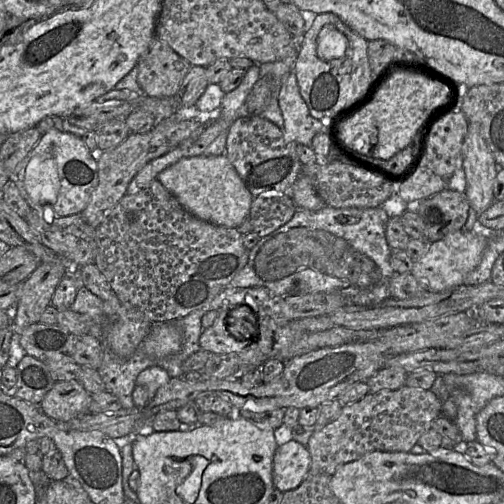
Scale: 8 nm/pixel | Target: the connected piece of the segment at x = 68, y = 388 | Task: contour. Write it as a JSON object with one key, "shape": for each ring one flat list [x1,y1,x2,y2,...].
{"shape":[[79,380,57,381,40,403,41,410,57,423,67,423,71,419,89,412,91,394]]}

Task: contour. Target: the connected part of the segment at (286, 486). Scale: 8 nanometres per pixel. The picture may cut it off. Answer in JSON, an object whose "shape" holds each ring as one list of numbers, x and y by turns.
{"shape":[[290,440,277,447,273,456,274,488,282,493,297,488,307,476,311,465,306,446]]}

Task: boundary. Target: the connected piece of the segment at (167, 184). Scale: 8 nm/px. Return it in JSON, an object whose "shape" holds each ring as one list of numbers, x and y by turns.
{"shape":[[225,154,181,158,160,172,157,179,188,213,228,228,238,228,248,217,254,198]]}

